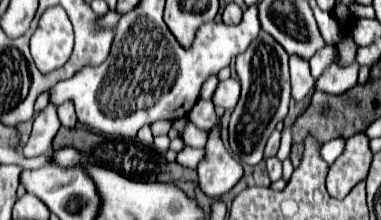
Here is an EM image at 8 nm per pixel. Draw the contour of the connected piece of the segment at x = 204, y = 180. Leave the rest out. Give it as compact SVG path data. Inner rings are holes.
M217 124L209 134L209 142L205 144L205 156L197 164L197 182L201 192L205 192L211 198L221 198L225 192L229 192L243 176L243 168L239 162L233 160L233 156L225 150L221 139L221 124Z

